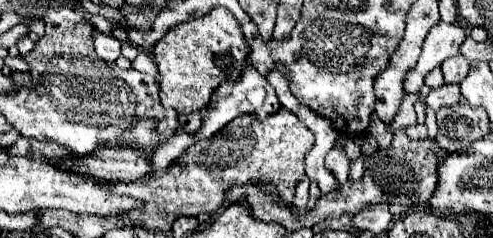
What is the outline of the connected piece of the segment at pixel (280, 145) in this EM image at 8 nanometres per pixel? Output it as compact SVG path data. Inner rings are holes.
M281 107L275 115L271 115L265 121L259 121L257 115L241 115L241 117L233 119L231 123L227 123L227 127L223 127L215 135L191 145L167 169L155 171L155 175L149 175L147 179L141 179L141 181L111 183L111 189L119 195L131 195L135 199L143 199L147 213L169 215L171 219L179 217L179 215L197 217L199 213L215 213L223 203L223 193L235 183L237 185L275 183L283 203L291 203L297 183L301 179L305 179L305 155L307 155L307 151L313 149L313 143L315 143L315 135L303 125L303 121L299 121L299 117L295 113L291 113L285 107Z

